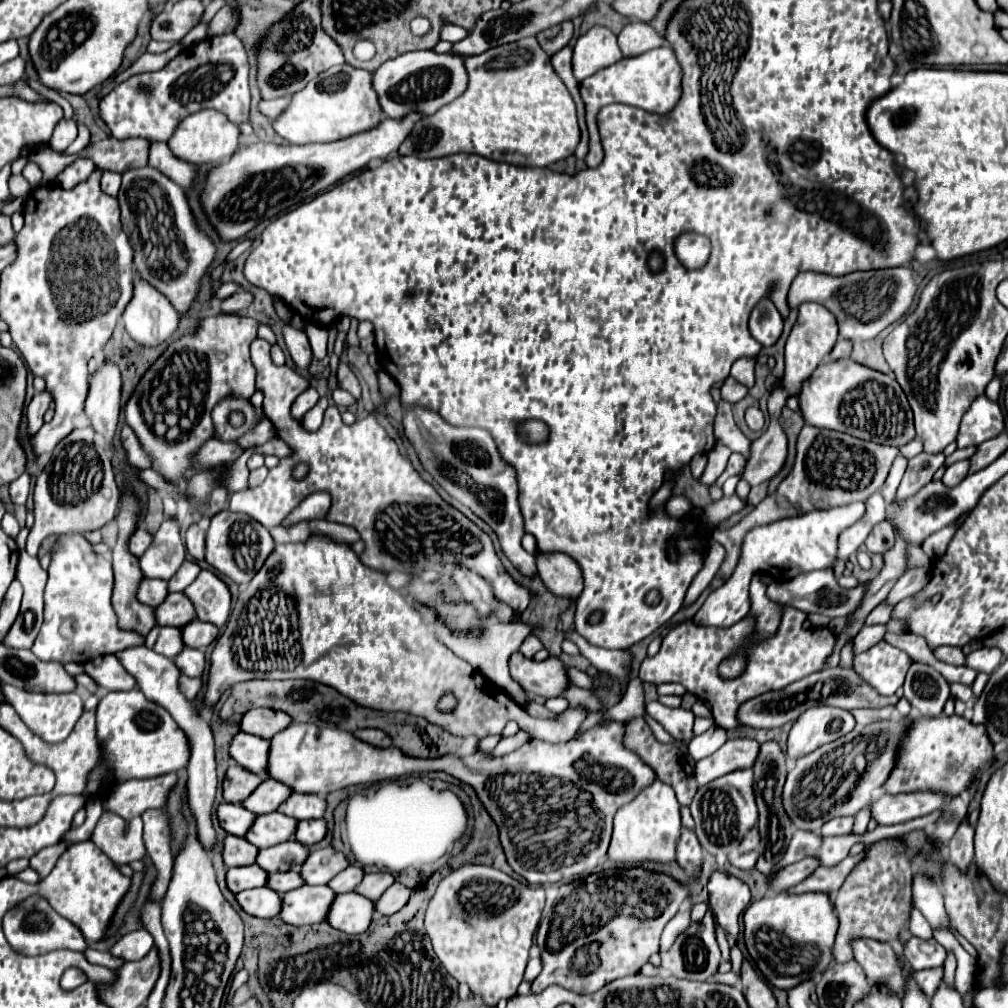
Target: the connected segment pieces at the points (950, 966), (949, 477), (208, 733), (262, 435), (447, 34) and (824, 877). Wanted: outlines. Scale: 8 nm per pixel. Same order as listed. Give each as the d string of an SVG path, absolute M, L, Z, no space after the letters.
M948 953L946 963L944 963L944 983L954 989L954 973L956 973L956 959L952 953Z
M968 459L958 461L958 463L954 463L952 467L948 467L946 473L944 473L944 477L942 477L944 485L958 485L960 481L964 481L964 477L968 475L968 467L970 467Z
M140 645L140 647L128 647L122 653L116 653L116 657L122 661L124 669L136 677L138 689L150 699L168 709L172 719L182 727L190 741L190 763L188 763L188 803L190 813L196 823L196 837L200 845L204 845L206 851L212 851L216 847L216 831L212 825L212 805L216 797L216 761L214 761L214 733L210 723L202 717L200 709L180 693L178 679L180 671L176 663L164 655L158 655L156 651Z
M262 419L246 437L242 437L238 443L244 447L244 449L248 449L248 447L252 447L252 445L256 445L256 443L264 443L264 441L268 441L270 437L274 437L274 431L272 431L272 423L268 421L268 419Z
M446 25L444 29L442 29L442 33L440 33L440 37L444 39L444 41L462 41L462 37L464 35L468 35L468 31L464 29L464 27L458 27L458 25Z
M864 853L852 857L848 855L838 867L818 867L818 871L814 871L810 877L806 877L806 881L794 885L792 889L788 889L788 893L792 895L800 895L800 893L810 893L810 891L820 891L820 893L836 893L836 889L840 889L840 885L844 883L846 875L850 873L850 869L864 857Z

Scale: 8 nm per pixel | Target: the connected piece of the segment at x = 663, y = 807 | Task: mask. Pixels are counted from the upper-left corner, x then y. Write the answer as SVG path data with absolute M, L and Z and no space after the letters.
M654 781L654 785L646 787L636 801L618 809L614 817L614 833L608 849L608 859L616 869L640 865L646 861L652 863L676 863L676 845L680 839L680 803L676 801L674 791L662 783Z

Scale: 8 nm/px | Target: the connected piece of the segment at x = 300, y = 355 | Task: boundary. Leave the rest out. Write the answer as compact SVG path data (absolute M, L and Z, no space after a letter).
M288 325L288 327L284 327L284 339L286 339L290 357L296 363L296 367L308 369L312 363L312 351L310 351L310 343L308 343L306 333Z

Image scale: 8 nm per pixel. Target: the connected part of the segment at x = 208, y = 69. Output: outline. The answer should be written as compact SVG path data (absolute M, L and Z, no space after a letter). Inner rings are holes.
M218 35L218 37L208 37L200 43L194 43L186 49L182 49L164 69L154 71L154 73L140 73L140 75L132 75L130 79L122 81L120 85L116 85L100 103L100 115L106 121L106 125L110 127L112 137L116 139L128 139L128 137L146 137L150 141L168 141L172 137L172 131L176 129L176 125L202 109L216 109L220 113L224 113L226 117L232 117L232 121L236 125L246 123L248 115L250 115L250 89L248 89L248 55L244 49L244 43L234 35ZM140 85L148 87L148 93L140 93Z

